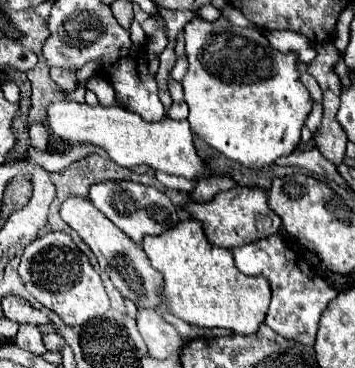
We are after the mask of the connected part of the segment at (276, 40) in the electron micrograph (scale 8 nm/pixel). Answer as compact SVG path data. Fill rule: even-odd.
M265 30L263 32L269 40L271 40L271 46L279 52L297 52L299 54L299 60L309 64L315 56L317 56L317 50L315 46L301 34L297 32L291 32L291 30Z

